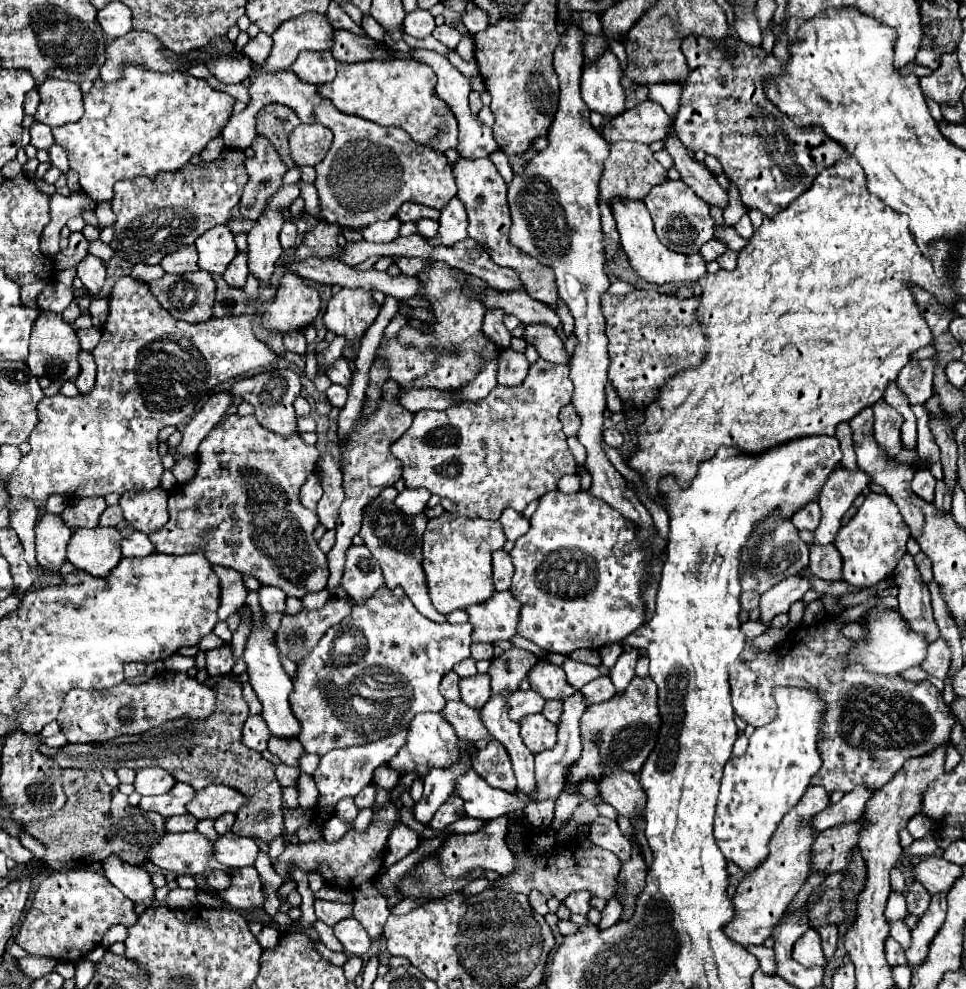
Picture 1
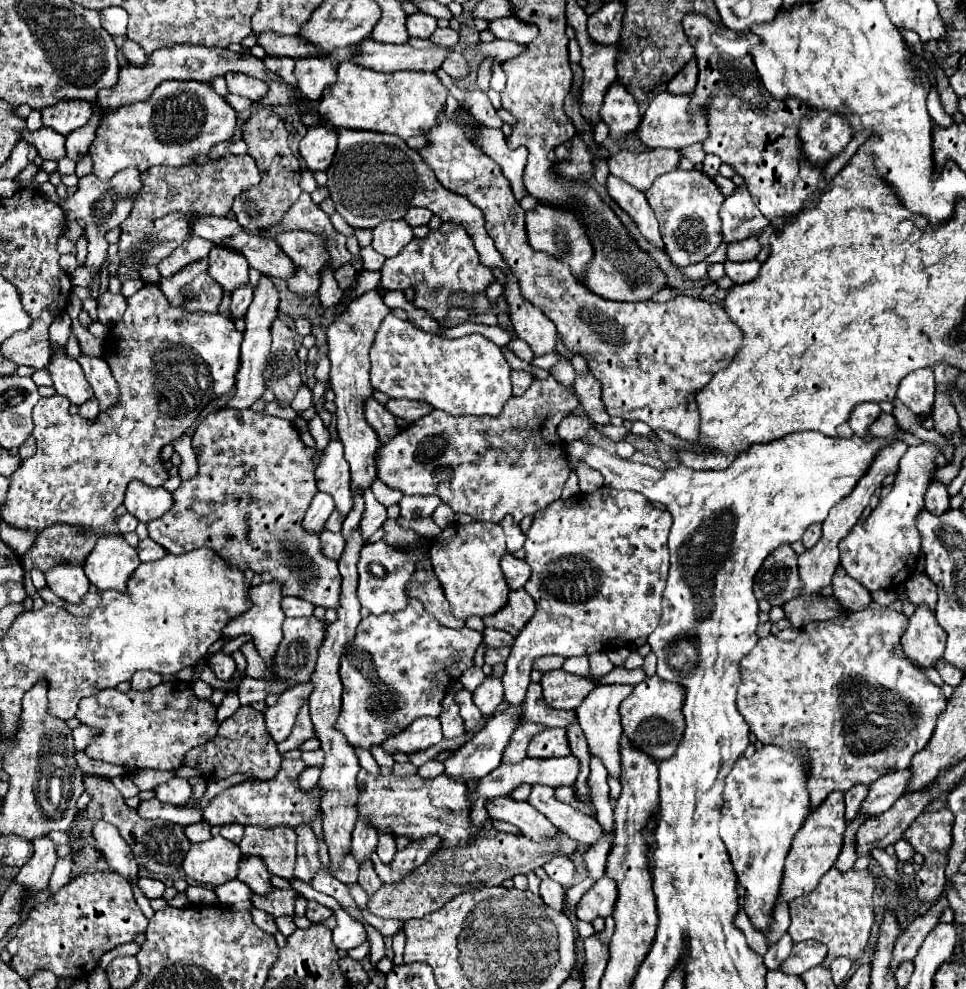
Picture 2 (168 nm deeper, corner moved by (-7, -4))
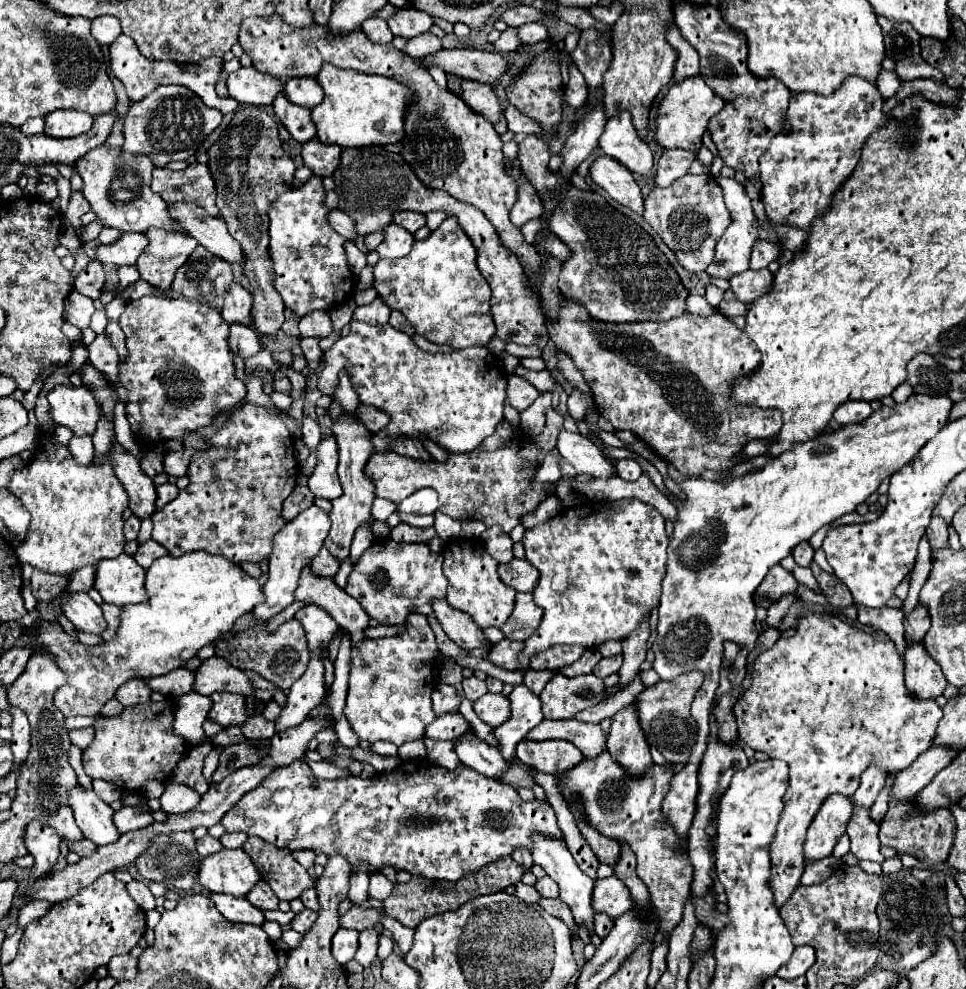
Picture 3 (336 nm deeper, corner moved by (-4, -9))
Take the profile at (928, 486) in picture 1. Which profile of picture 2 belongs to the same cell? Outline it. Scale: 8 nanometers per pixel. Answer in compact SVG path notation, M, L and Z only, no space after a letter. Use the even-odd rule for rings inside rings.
M934 479L926 491L926 509L934 515L942 515L948 509L948 499L950 497L946 493L946 485Z

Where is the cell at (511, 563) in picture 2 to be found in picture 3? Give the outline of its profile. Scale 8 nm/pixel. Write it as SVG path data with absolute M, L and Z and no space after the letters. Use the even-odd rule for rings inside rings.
M513 558L507 564L499 564L499 576L507 586L515 588L517 592L533 592L539 580L537 568L533 568L533 564L529 564L527 560L519 558Z

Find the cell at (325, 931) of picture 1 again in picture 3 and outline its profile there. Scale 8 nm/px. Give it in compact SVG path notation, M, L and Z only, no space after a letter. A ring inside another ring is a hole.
M367 928L359 934L359 950L355 954L355 960L365 968L369 968L377 958L377 938L379 934L373 928Z

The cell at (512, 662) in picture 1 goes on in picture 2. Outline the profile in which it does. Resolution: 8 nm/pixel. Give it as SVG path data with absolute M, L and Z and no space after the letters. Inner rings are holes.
M552 655L538 657L538 659L534 659L534 671L546 673L546 671L552 671L552 669L560 669L562 661L564 661L564 657L552 657Z

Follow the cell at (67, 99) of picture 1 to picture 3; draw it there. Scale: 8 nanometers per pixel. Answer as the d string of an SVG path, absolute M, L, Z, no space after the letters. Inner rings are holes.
M57 110L45 116L45 134L53 138L75 138L89 132L93 116L73 110Z

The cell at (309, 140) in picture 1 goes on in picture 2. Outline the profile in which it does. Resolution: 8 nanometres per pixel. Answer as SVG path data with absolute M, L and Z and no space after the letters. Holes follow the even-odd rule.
M322 125L308 127L308 133L300 141L300 155L312 171L326 171L336 151L336 131Z

